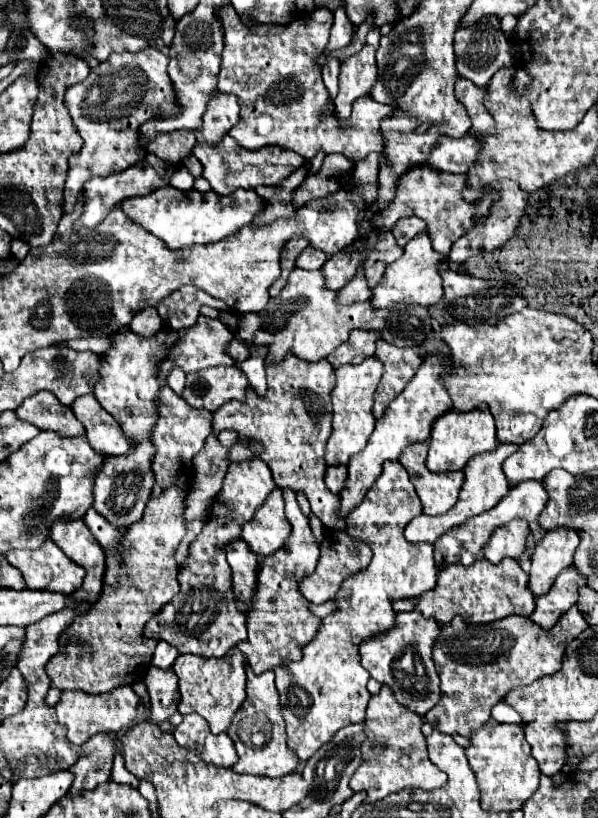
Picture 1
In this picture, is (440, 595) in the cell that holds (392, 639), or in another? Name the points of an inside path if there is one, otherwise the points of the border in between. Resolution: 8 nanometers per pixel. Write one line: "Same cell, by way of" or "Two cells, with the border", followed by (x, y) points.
Two cells, with the border (416, 609), (419, 609), (419, 612), (421, 612), (421, 614), (424, 614), (424, 617), (435, 619), (440, 625)

